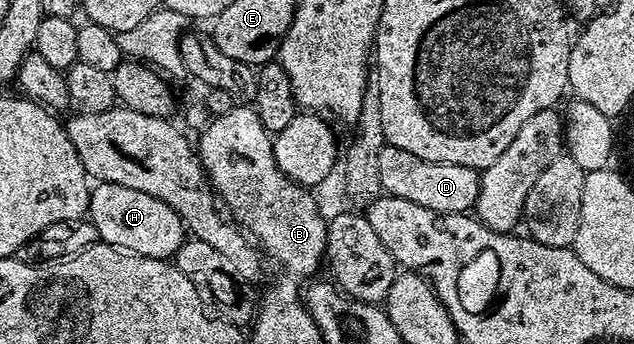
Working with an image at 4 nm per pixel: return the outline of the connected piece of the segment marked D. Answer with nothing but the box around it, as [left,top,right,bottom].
[379,145,480,214]

